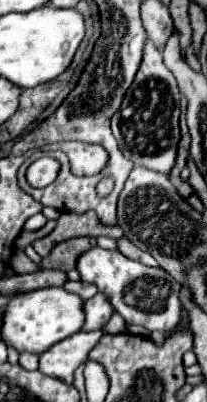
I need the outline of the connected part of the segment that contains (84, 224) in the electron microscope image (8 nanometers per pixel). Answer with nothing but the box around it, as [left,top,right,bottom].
[32,210,123,256]

